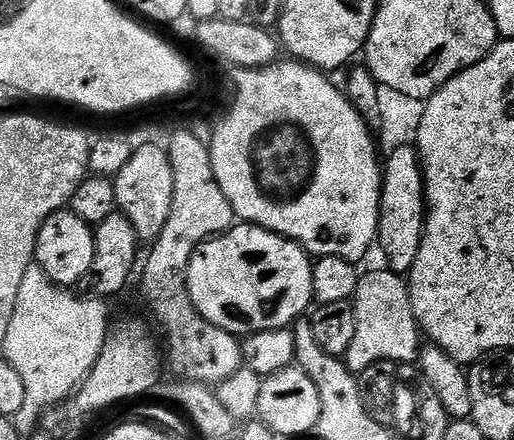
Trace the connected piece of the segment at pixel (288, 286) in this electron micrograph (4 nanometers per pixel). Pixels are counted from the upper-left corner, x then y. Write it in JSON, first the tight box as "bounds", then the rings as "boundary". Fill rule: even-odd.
{"bounds":[187,222,313,338],"boundary":[[[239,222],[229,231],[205,241],[196,250],[189,262],[187,289],[195,309],[213,322],[213,326],[236,338],[246,338],[261,330],[291,328],[313,304],[313,260],[294,240],[286,240],[255,224]]]}

